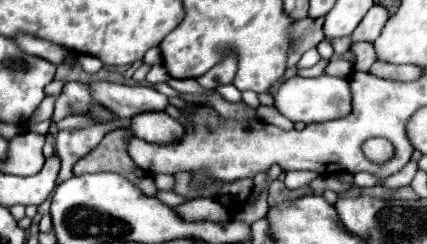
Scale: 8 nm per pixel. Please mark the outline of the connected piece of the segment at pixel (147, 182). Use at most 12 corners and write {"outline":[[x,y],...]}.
{"outline":[[130,130],[108,132],[76,162],[74,174],[114,172],[146,196],[154,196],[152,174],[126,152]]}

